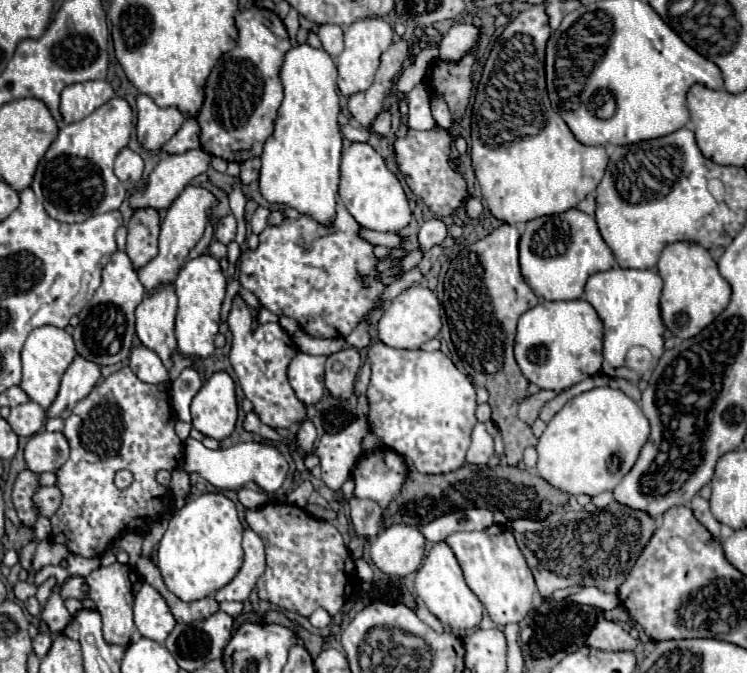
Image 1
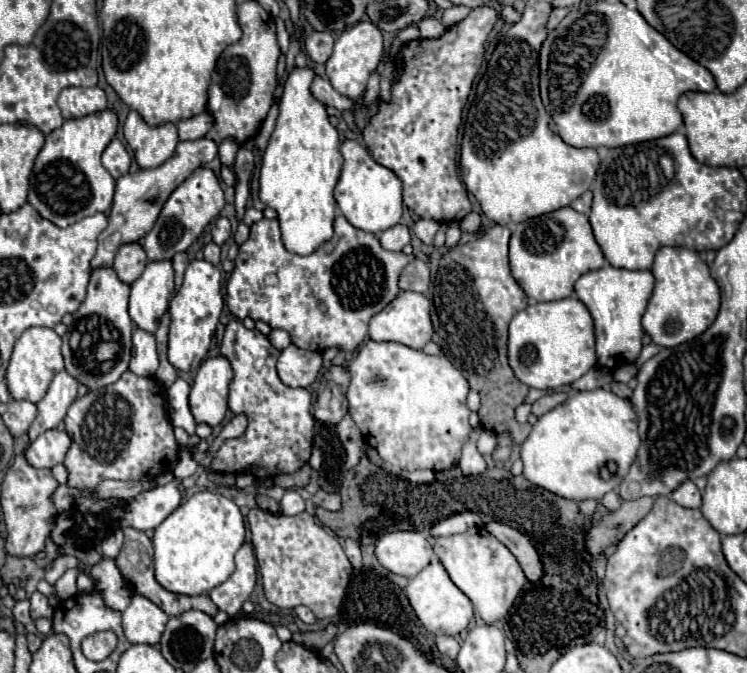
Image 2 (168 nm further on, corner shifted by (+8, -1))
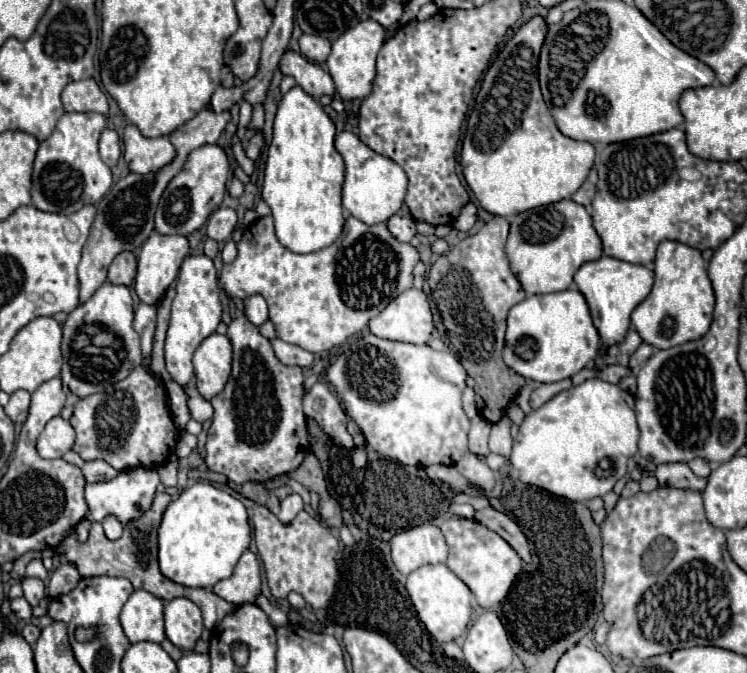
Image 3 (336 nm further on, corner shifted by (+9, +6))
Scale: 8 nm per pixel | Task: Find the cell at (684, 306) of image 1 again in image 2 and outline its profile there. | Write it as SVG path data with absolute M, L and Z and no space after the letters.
M661 247L655 255L651 273L655 275L655 289L643 315L643 329L653 337L653 343L663 347L681 345L701 335L715 321L721 291L697 251L685 247Z

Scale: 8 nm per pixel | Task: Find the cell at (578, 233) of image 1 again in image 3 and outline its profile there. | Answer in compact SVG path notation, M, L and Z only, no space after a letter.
M566 198L516 214L510 222L506 256L514 276L526 294L560 292L572 286L572 278L584 262L598 260L602 256L602 242L592 226L592 218L586 208Z

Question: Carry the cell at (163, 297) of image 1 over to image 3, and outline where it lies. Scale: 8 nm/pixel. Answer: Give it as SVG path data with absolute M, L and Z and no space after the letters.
M154 230L138 254L138 298L146 304L156 304L174 282L188 252L190 244L186 236L164 236Z

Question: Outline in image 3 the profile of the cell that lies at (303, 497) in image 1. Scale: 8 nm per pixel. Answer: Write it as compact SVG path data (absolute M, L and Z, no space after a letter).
M292 494L292 496L288 496L286 500L282 500L282 508L280 508L280 514L278 514L278 520L282 522L282 524L288 524L288 522L292 522L294 520L294 516L302 510L302 498L298 496L298 494Z

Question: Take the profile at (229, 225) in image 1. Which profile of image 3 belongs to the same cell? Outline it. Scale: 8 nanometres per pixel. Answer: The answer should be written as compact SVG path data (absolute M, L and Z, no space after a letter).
M218 208L206 224L206 234L216 242L224 242L230 238L234 226L236 226L236 212L232 208Z

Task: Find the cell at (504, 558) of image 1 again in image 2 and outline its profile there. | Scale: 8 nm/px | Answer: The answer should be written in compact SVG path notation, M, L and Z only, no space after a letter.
M487 529L439 537L433 543L433 551L441 559L451 581L471 599L477 615L485 623L495 623L503 619L509 613L509 607L513 607L521 587L527 583L517 559L513 559L513 553L499 539L493 539Z

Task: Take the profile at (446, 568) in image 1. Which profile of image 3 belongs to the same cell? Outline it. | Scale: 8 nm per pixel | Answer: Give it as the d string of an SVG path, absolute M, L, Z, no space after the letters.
M446 564L422 566L416 572L408 574L406 590L416 608L418 618L422 620L422 624L438 644L452 642L464 634L472 616L472 606L470 606L472 592Z

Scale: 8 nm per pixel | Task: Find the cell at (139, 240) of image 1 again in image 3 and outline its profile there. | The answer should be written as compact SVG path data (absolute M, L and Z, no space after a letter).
M122 252L108 268L108 282L130 286L136 278L136 258L132 252Z

